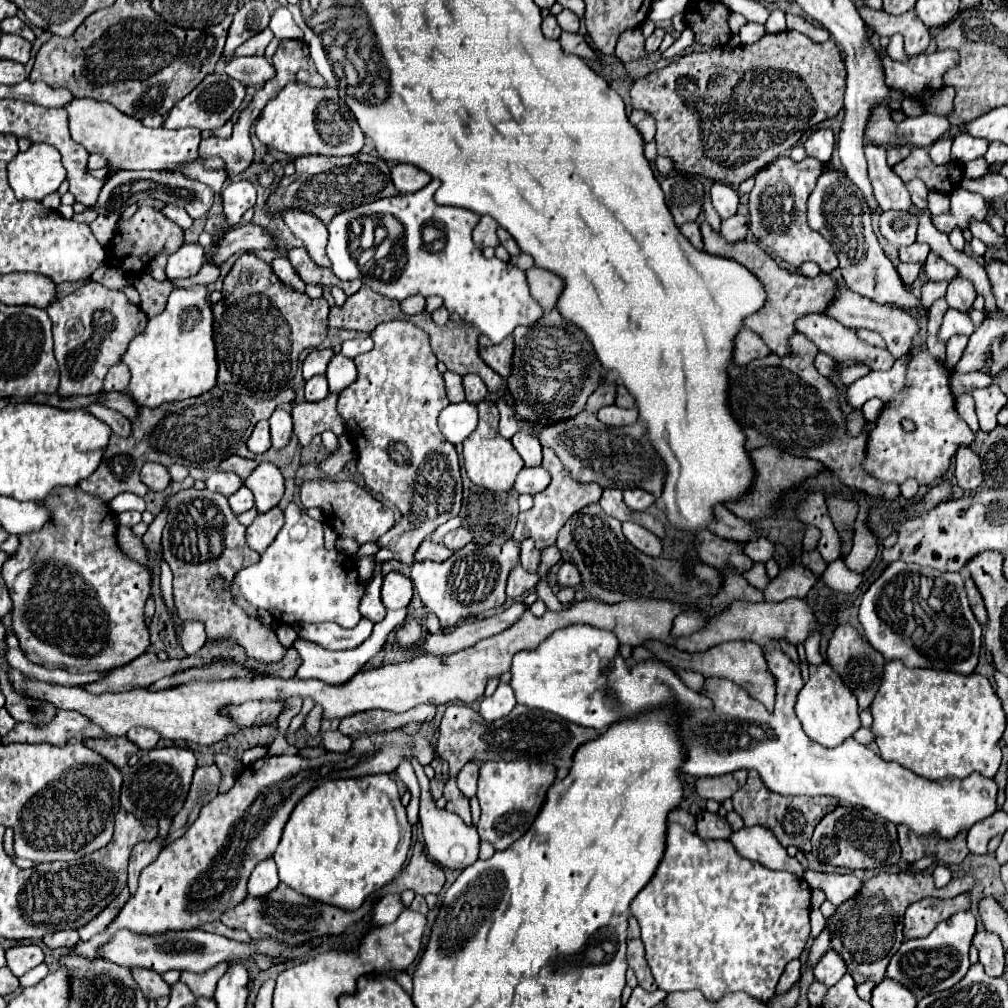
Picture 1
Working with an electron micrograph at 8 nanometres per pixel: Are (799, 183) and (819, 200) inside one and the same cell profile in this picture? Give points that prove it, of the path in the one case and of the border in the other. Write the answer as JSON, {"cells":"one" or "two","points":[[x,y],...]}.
{"cells":"two","points":[[828,167],[823,172],[823,175],[819,176],[817,185],[809,196],[807,218],[809,226],[831,243],[832,249],[838,258],[838,267]]}

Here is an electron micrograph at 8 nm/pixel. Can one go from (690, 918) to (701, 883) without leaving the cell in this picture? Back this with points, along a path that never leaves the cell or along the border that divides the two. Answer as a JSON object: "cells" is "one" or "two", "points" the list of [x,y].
{"cells":"one","points":[[684,902]]}

